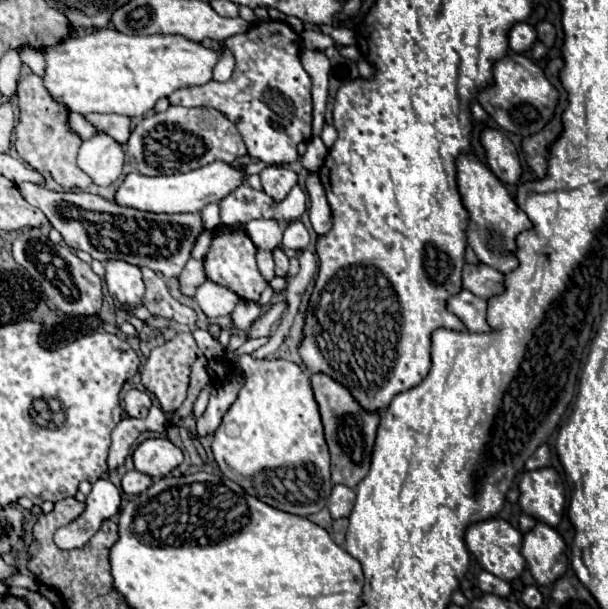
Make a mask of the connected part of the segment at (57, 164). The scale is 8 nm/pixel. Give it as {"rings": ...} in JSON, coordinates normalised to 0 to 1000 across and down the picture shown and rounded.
{"rings":[[[46,123],[33,133],[30,176],[33,176],[33,199],[26,209],[30,255],[63,284],[79,284],[105,310],[141,314],[151,304],[151,294],[125,271],[125,251],[135,232],[112,205],[115,182],[95,166],[89,166],[89,159],[72,143],[69,130],[59,123]]]}

